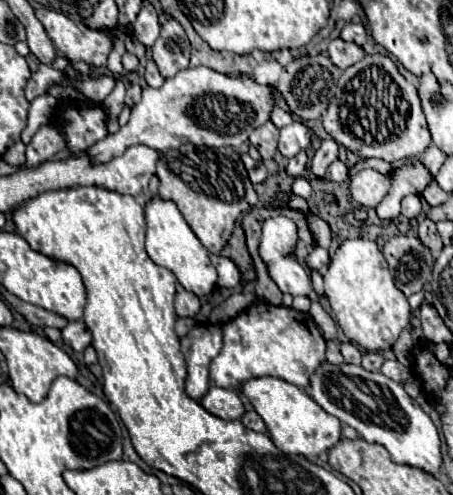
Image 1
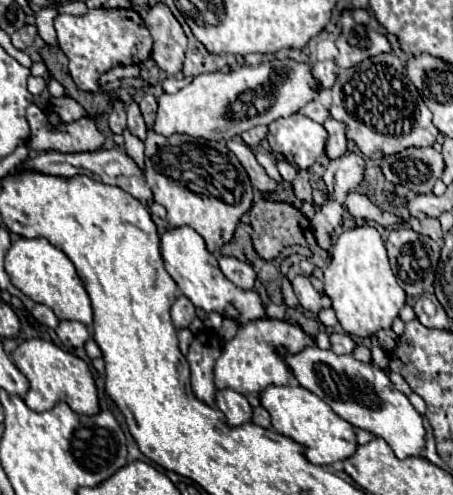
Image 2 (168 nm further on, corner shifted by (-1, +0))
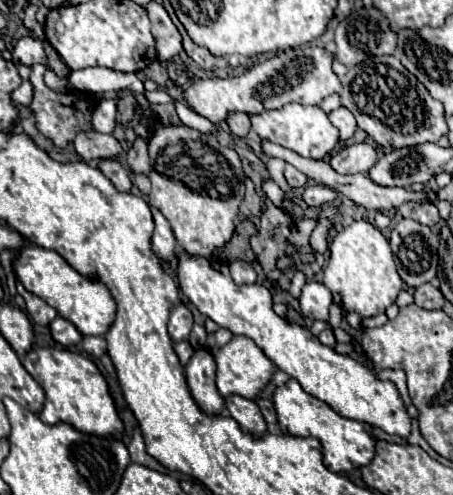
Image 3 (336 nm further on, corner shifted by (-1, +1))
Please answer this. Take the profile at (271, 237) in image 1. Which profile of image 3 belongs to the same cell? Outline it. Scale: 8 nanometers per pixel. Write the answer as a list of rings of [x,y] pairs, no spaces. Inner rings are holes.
[[[320,282],[304,284],[302,296],[300,296],[300,308],[306,318],[328,322],[330,304],[332,304],[332,294],[330,294],[330,290],[326,290],[324,284],[320,284]]]

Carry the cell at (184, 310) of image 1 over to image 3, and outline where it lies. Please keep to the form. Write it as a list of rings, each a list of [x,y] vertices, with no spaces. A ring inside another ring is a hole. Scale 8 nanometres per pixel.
[[[180,304],[170,312],[168,334],[172,342],[180,342],[180,340],[188,340],[190,330],[192,330],[192,312],[184,304]]]

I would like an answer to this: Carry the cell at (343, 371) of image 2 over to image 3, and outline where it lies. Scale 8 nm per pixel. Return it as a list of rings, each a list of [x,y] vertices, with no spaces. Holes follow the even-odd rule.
[[[182,254],[178,264],[180,290],[190,298],[190,302],[208,318],[212,318],[218,326],[228,328],[232,334],[248,336],[256,342],[256,346],[288,376],[296,378],[308,394],[322,398],[342,416],[368,422],[372,426],[382,428],[392,436],[406,438],[410,434],[410,418],[406,414],[404,402],[392,382],[378,380],[370,368],[362,362],[338,354],[334,348],[328,348],[318,342],[306,328],[288,322],[272,310],[272,296],[268,288],[260,284],[252,286],[236,286],[230,278],[228,266],[220,264],[214,268],[212,260]]]

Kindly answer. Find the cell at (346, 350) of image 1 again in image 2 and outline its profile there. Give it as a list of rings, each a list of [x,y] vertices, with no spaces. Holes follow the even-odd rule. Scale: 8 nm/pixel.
[[[332,333],[330,343],[332,343],[332,351],[336,355],[352,355],[352,351],[356,347],[356,343],[346,333]]]

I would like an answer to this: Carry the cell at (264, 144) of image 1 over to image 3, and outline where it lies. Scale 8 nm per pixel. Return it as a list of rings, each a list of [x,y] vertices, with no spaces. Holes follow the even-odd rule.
[[[230,112],[228,118],[226,118],[226,126],[230,128],[230,132],[234,136],[246,138],[246,134],[250,130],[250,120],[248,120],[248,116],[244,112]]]

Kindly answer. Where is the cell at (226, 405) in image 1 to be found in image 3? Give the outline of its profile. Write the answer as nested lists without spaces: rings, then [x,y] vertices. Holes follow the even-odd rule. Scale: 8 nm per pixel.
[[[230,396],[226,398],[226,408],[230,416],[242,426],[242,432],[252,434],[254,438],[260,438],[268,432],[266,420],[254,400],[248,400],[242,396]]]

